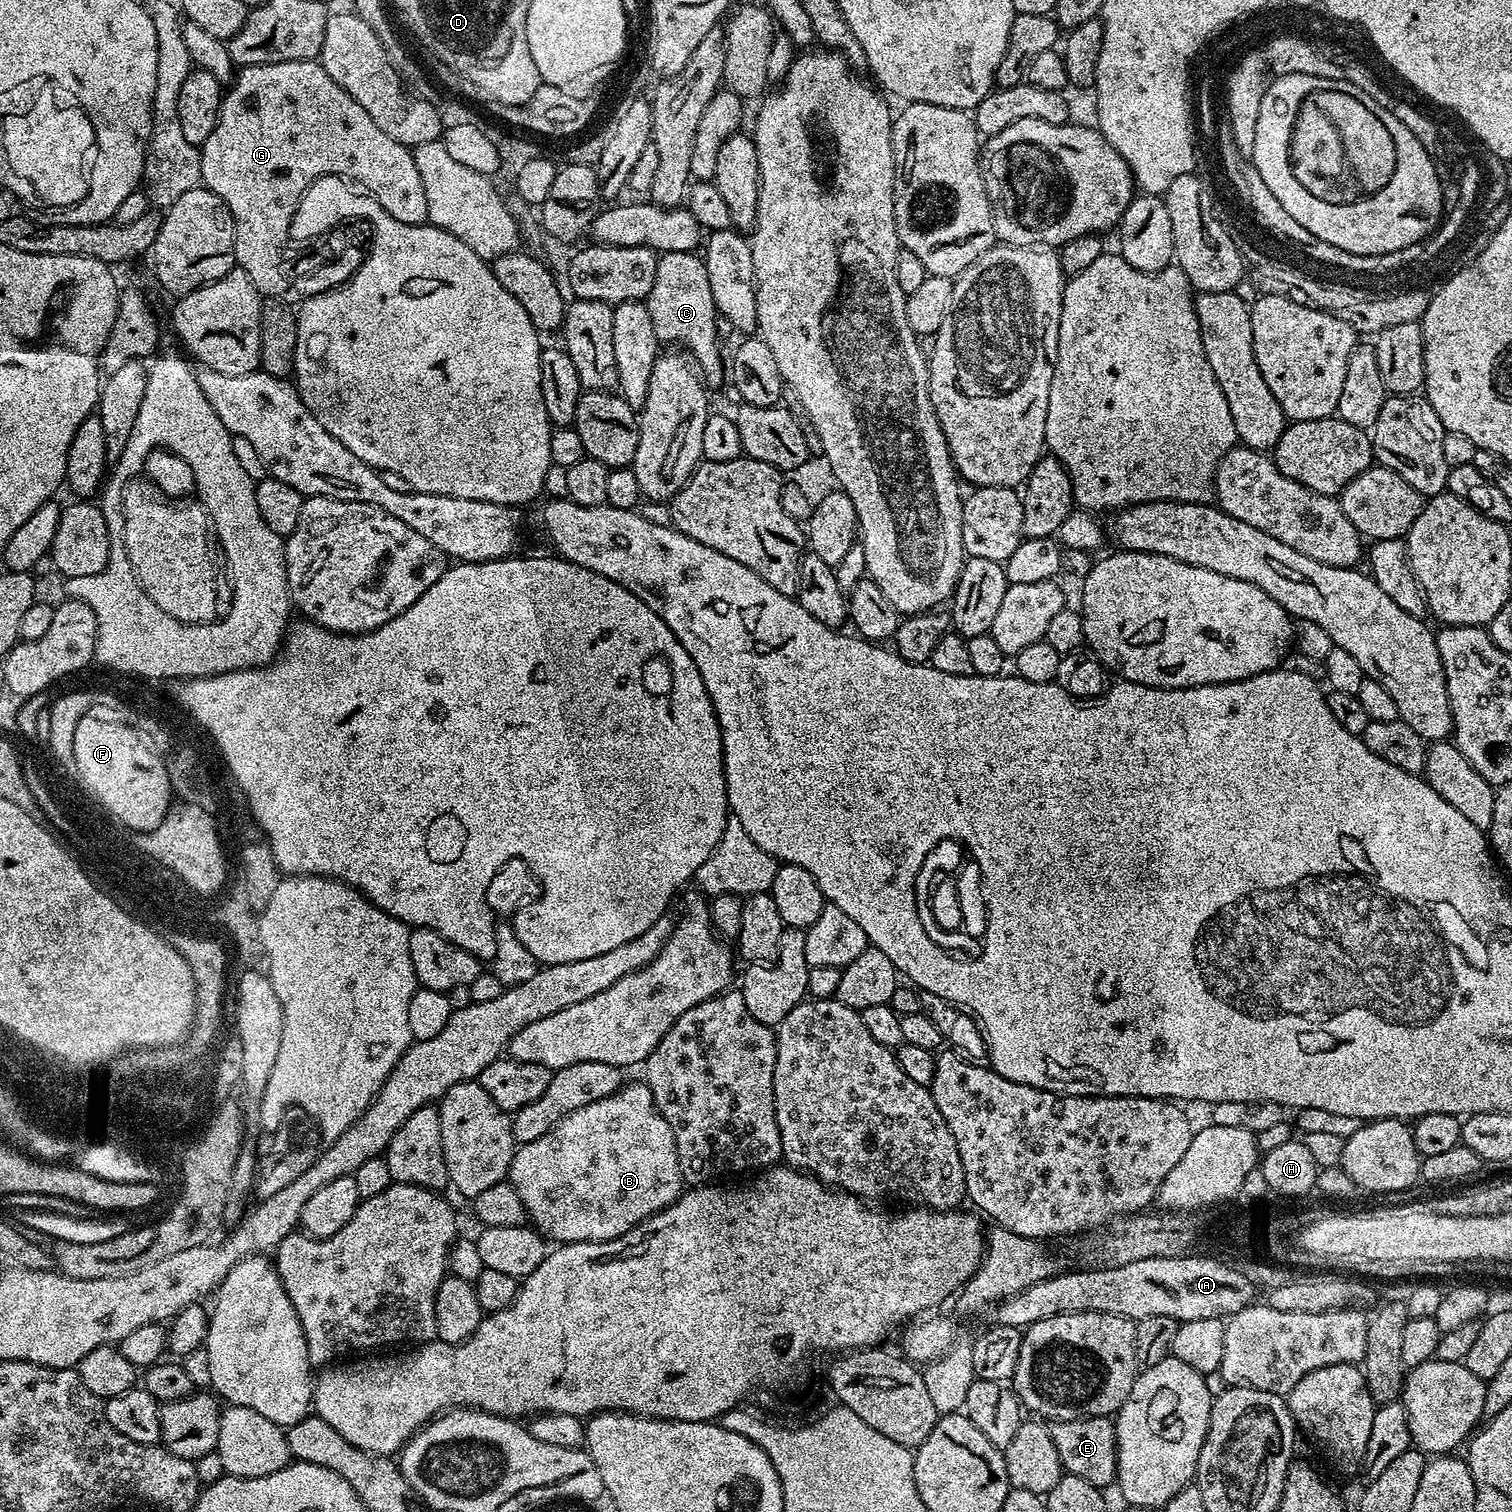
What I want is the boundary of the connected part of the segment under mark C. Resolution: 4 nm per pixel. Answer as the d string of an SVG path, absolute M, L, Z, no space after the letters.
M696 252L663 253L657 259L654 286L646 303L650 319L654 321L654 334L661 345L687 350L705 385L723 385L726 360L720 357L720 332L716 329L718 313L714 306L714 294L710 294L710 278L706 278L703 259Z

